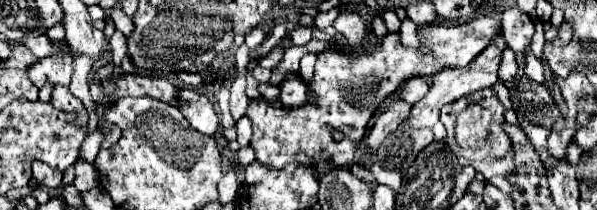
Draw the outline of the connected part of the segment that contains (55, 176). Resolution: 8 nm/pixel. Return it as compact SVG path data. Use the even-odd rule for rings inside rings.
M34 162L34 166L32 166L32 172L34 172L34 176L38 178L38 182L42 184L42 186L48 186L48 188L56 188L60 182L62 182L62 172L60 170L54 170L54 168L50 168L50 166L46 166L46 164L42 164L42 162Z

